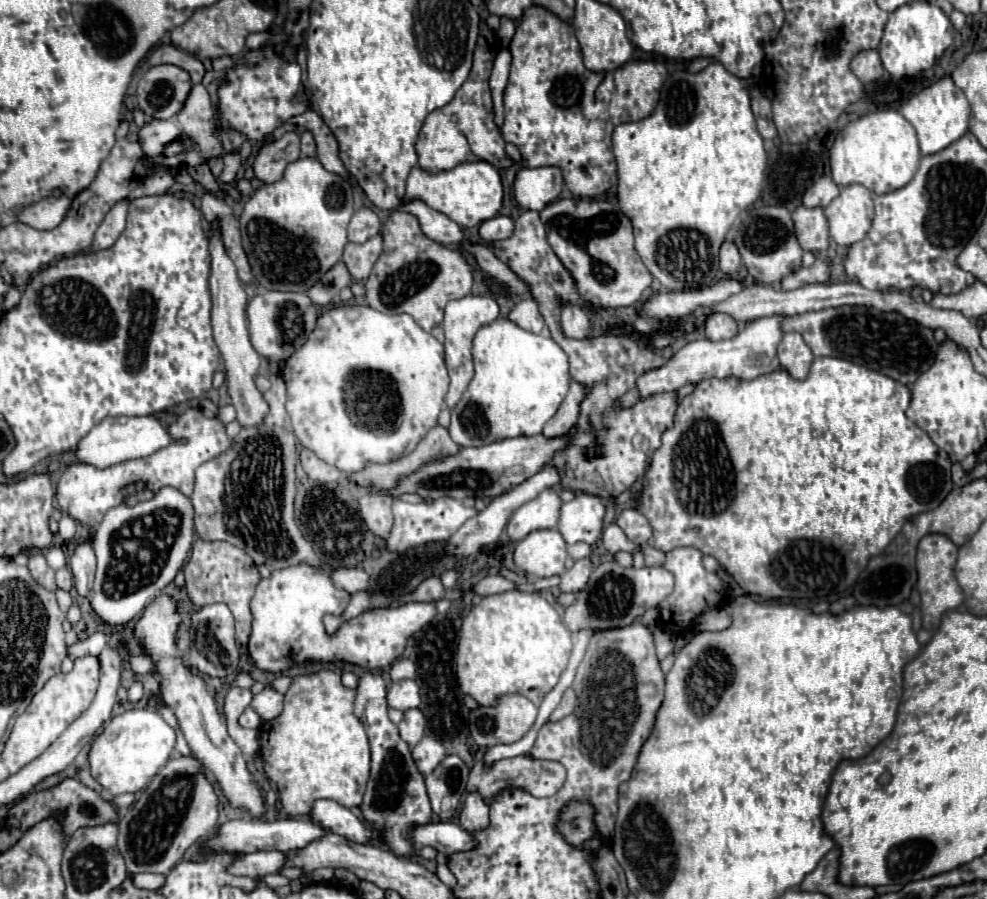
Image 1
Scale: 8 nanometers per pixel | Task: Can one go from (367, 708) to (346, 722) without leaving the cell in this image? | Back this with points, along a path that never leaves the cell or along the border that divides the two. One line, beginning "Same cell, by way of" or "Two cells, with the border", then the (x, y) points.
Two cells, with the border (356, 690), (353, 712), (360, 719), (366, 730), (371, 749), (370, 776), (366, 783), (366, 788), (363, 790), (362, 800)

